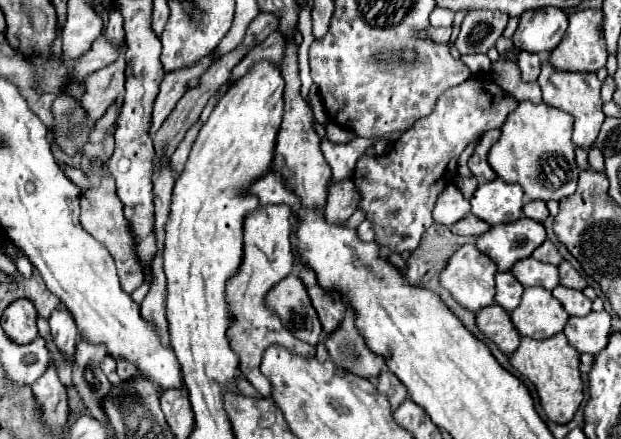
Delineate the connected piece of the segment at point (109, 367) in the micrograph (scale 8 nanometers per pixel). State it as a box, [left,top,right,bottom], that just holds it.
[101,356,121,384]

